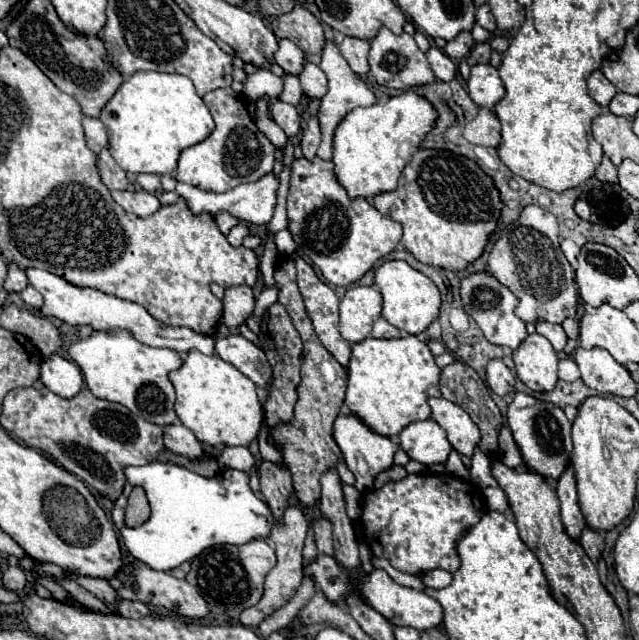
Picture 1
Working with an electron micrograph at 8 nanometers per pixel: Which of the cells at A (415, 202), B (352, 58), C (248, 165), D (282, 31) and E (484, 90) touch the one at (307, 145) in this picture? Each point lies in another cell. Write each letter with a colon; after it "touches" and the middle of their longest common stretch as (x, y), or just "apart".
A: apart
B: apart
C: apart
D: apart
E: apart

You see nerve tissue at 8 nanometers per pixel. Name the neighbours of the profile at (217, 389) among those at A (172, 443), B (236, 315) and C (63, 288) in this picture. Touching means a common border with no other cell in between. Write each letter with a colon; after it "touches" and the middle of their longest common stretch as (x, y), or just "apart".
A: touches (191, 431)
B: apart
C: touches (199, 351)

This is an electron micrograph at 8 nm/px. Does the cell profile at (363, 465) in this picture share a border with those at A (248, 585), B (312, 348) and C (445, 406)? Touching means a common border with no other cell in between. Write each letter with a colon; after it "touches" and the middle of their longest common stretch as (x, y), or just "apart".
A: apart
B: touches (333, 436)
C: apart

